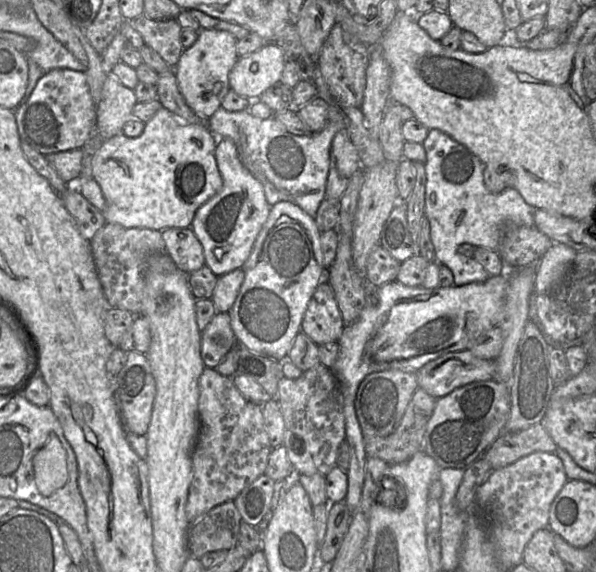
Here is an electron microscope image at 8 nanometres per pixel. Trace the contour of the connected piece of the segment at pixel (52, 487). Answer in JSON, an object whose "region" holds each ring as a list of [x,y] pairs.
{"region":[[[50,436],[46,444],[33,458],[33,479],[43,496],[50,496],[62,488],[68,480],[66,451],[56,436]]]}

